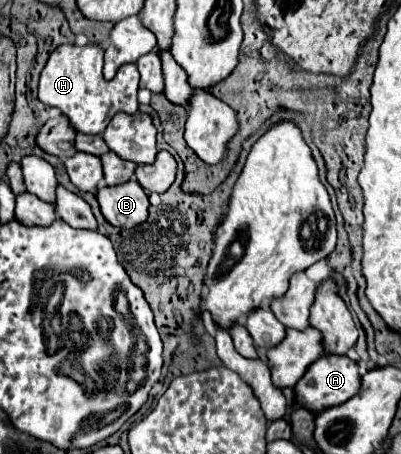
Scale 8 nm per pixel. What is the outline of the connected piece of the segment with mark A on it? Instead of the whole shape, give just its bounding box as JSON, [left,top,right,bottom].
[293,355,361,413]

